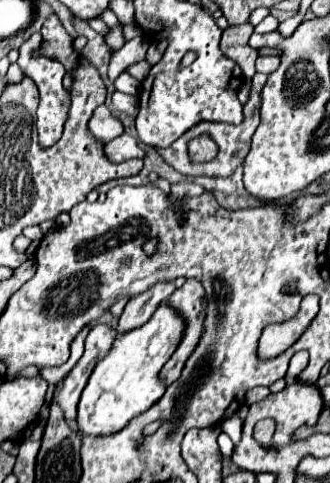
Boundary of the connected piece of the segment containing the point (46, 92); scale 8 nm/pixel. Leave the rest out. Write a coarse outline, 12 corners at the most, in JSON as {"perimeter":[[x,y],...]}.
{"perimeter":[[42,34],[20,48],[18,66],[40,90],[38,138],[52,146],[62,136],[70,95],[64,66],[34,56]]}

